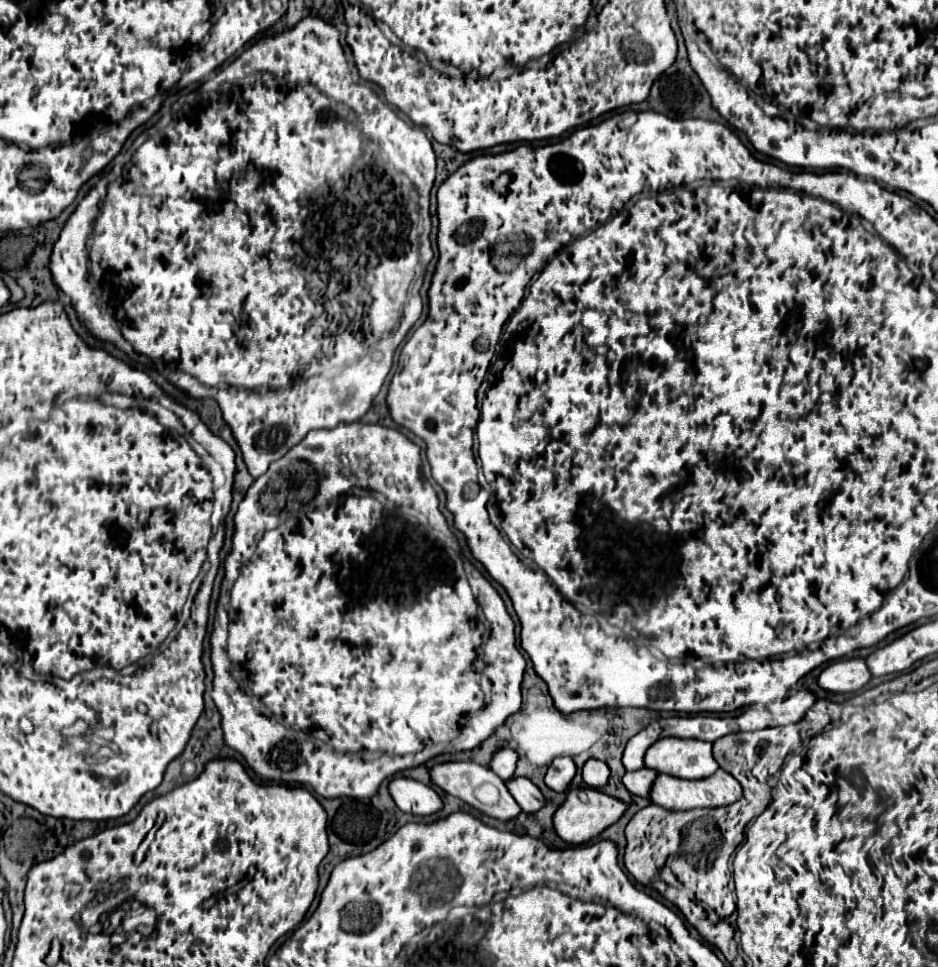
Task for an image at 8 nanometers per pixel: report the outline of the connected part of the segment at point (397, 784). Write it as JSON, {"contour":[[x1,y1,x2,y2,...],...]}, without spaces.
{"contour":[[398,776,390,782,390,794,402,812,414,816,432,816,444,806,442,798,432,786,404,776]]}

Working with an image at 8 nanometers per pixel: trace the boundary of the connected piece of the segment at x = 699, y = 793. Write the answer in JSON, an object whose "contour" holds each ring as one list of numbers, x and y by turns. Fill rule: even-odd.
{"contour":[[722,768,708,778,702,778,702,780,686,780,686,778,676,778,676,776,670,776,670,774,658,774,658,778,654,780,652,790,650,790,650,800,654,800,654,804,668,808,668,810,728,806,728,804,734,804,740,798,742,798,740,782,730,772,726,772]]}

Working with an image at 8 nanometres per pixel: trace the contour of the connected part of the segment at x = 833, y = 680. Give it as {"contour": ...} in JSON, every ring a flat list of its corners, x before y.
{"contour":[[840,658,830,662,818,676,818,684,828,692,856,692,872,678,864,658]]}

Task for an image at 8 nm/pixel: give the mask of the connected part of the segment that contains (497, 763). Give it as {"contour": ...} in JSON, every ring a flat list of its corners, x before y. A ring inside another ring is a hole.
{"contour":[[504,748,504,750,498,750,494,754,494,760,490,764,490,768,502,776,502,780,510,780,514,778,514,772,516,772,516,766,518,766,518,760,520,760,520,754,512,748]]}

